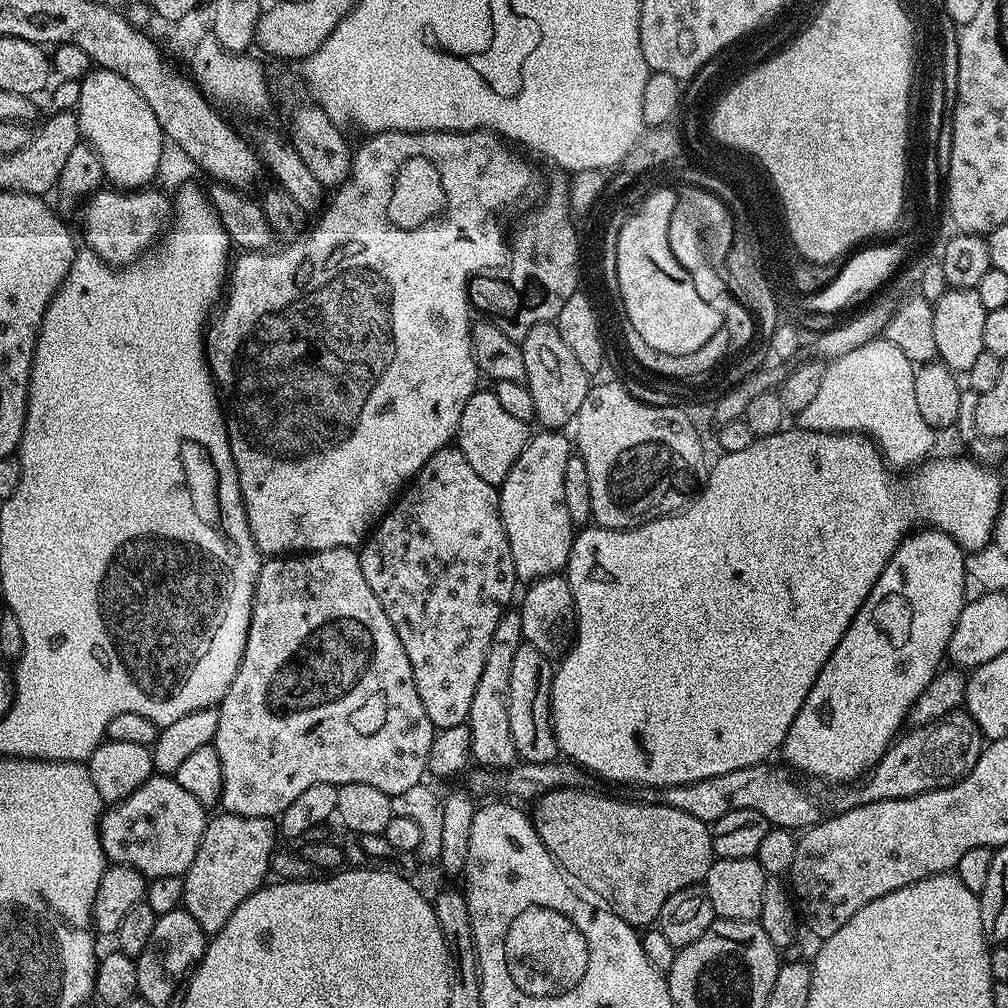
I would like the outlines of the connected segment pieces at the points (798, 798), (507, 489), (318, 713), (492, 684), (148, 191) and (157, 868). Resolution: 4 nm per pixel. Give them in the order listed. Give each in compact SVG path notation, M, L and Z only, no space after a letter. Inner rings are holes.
M957 710L926 726L905 731L873 766L871 772L851 786L836 786L829 790L819 783L808 783L797 778L787 767L775 768L772 762L765 762L742 766L742 770L730 770L730 774L702 778L702 782L661 788L655 793L654 800L655 803L665 804L674 810L694 814L694 818L707 825L722 818L722 814L758 810L758 814L762 814L769 825L803 830L819 824L829 816L837 816L875 800L905 800L908 796L917 796L935 788L949 788L976 765L981 747L982 737L978 726L967 711Z
M540 430L529 439L527 446L518 454L518 462L510 466L510 474L506 474L503 484L499 485L500 517L506 530L506 538L510 542L510 554L514 562L516 579L520 582L541 580L547 576L563 573L568 566L574 525L570 518L570 510L566 510L566 462L574 454L574 444L564 437L560 430Z
M331 548L311 554L292 554L287 558L268 558L261 563L256 579L256 593L252 599L246 650L242 654L238 674L234 674L234 682L230 682L230 690L226 690L218 707L220 717L214 747L218 750L218 758L222 758L224 781L219 807L224 812L233 812L246 818L279 818L286 806L298 798L298 794L319 784L339 786L350 782L366 782L366 786L378 786L378 790L392 797L421 783L428 771L427 756L430 754L434 729L430 718L426 718L422 698L418 698L418 686L414 686L414 674L410 670L410 658L406 658L406 650L402 650L402 642L390 618L386 618L382 602L374 598L374 590L370 590L362 575L359 551L350 548Z
M505 611L498 626L494 626L490 650L486 650L486 666L482 666L482 674L478 677L478 686L474 690L474 698L470 701L470 714L466 721L470 730L472 760L480 763L477 765L484 770L508 770L518 760L514 734L510 734L510 670L514 663L514 654L518 654L518 646L523 643L525 638L519 611Z
M149 186L139 190L93 192L83 205L87 251L98 254L98 258L113 266L127 266L141 259L163 237L173 219L172 200L154 189Z
M154 774L134 794L103 809L100 845L105 861L130 866L145 878L183 876L198 854L205 823L206 809L194 794L182 790L172 776Z

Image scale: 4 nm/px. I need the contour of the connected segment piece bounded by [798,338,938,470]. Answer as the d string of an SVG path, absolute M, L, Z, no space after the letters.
M883 338L866 342L866 346L858 346L858 350L842 354L825 367L815 398L806 405L806 410L798 414L799 427L815 432L859 432L879 448L889 469L915 469L933 455L932 447L938 436L937 429L931 428L918 411L918 401L914 398L915 377L916 368L912 360L906 358L906 354L902 354L894 342Z

